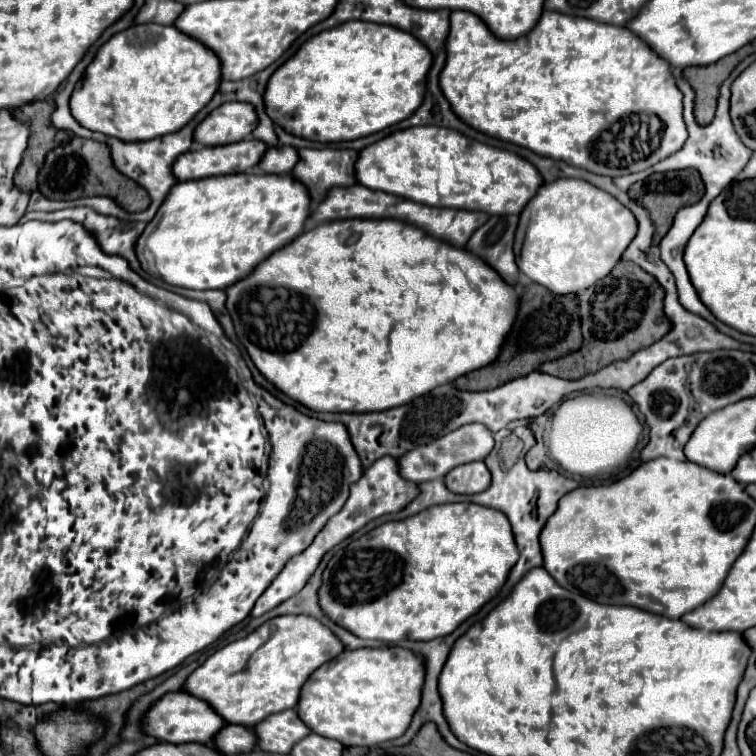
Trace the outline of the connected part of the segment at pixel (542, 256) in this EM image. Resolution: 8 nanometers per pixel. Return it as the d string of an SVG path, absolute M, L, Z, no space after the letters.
M559 178L543 184L519 216L515 234L517 266L533 282L555 294L577 294L609 276L635 234L635 214L615 196L585 180Z

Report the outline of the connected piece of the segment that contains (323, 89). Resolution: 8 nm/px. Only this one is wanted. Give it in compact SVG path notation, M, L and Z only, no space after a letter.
M345 22L309 38L297 54L293 54L271 78L265 90L265 106L269 118L285 132L319 142L357 140L381 132L401 120L407 120L419 106L427 88L427 72L433 64L433 54L409 32L375 24L375 22Z

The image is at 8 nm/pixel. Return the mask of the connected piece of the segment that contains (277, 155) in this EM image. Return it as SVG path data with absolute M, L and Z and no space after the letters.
M283 144L267 148L265 156L259 162L267 174L289 174L293 170L293 164L297 164L297 150Z

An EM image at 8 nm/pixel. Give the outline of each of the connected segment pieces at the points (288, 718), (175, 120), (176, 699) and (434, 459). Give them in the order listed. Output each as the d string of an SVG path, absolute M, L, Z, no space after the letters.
M283 710L279 714L267 716L255 726L257 746L265 752L289 754L291 748L311 734L305 722L299 718L297 710Z
M137 24L115 34L99 48L97 58L87 66L71 96L73 118L95 132L121 138L125 142L151 140L181 130L201 108L209 104L221 84L221 60L205 44L189 38L175 26Z
M185 690L165 694L147 712L147 718L145 718L145 732L147 734L151 734L163 742L173 742L173 744L181 744L181 742L209 744L209 740L213 740L213 732L217 732L217 728L223 728L223 726L225 726L225 720L207 702L191 696Z
M465 424L465 426L449 432L447 436L437 438L435 442L415 448L413 452L407 452L405 456L401 456L399 470L401 470L403 478L421 484L427 480L443 478L449 470L453 470L455 466L461 466L465 462L483 460L493 450L493 446L495 446L495 440L493 440L493 434L489 432L489 428L485 428L483 424Z

